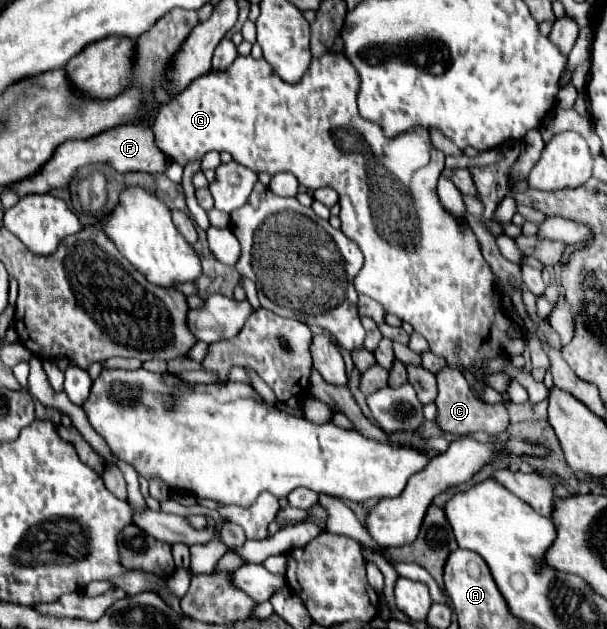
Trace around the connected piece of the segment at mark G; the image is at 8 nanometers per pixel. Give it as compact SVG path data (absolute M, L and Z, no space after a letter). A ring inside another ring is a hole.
M325 53L321 55L319 59L313 59L305 77L299 81L299 83L287 83L283 81L273 69L271 65L265 61L265 59L253 59L251 55L249 57L237 57L233 61L233 65L227 69L227 71L211 71L207 75L201 75L197 79L193 79L171 103L167 103L165 107L159 109L157 113L157 119L151 127L153 135L155 135L155 145L175 163L179 163L181 167L185 167L187 163L191 161L201 161L205 153L209 151L227 151L231 153L233 161L249 167L251 171L255 173L269 173L269 175L277 175L279 171L289 171L293 173L297 179L299 179L299 185L315 191L315 189L321 189L321 187L331 187L339 193L339 205L341 205L341 231L345 237L349 237L351 241L355 241L365 257L365 263L361 267L361 271L357 273L355 277L355 289L357 293L363 293L375 301L379 301L387 313L391 315L397 315L399 319L407 321L417 333L421 333L427 341L429 341L429 347L431 347L431 353L439 355L439 357L445 357L447 359L447 365L449 367L459 367L463 365L465 369L469 369L471 373L479 375L485 373L483 369L483 359L491 359L491 357L511 357L511 355L517 355L517 353L523 353L523 345L527 343L523 335L519 337L511 337L511 323L509 323L509 317L505 313L505 309L501 309L501 297L497 293L497 281L493 277L493 271L489 269L487 261L481 257L481 249L479 249L479 241L475 239L473 231L469 229L461 229L461 225L457 225L457 221L453 221L453 217L449 217L441 205L439 205L439 199L437 199L437 193L435 193L435 187L437 187L437 179L441 175L441 169L443 169L443 161L445 161L445 155L437 149L433 149L431 141L429 141L429 133L425 129L411 129L409 133L405 135L399 135L397 139L389 139L381 133L381 127L379 125L373 125L369 121L365 121L363 117L359 117L359 111L357 111L357 73L353 69L353 65L347 61L347 57L343 53ZM319 153L327 153L331 157L343 157L345 161L357 161L357 163L319 163Z

